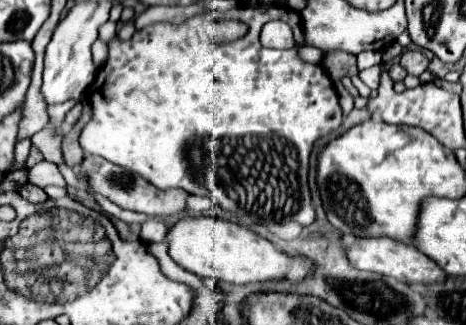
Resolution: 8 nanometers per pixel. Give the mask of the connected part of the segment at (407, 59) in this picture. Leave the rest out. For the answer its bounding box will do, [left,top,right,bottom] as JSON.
[399,51,429,75]

